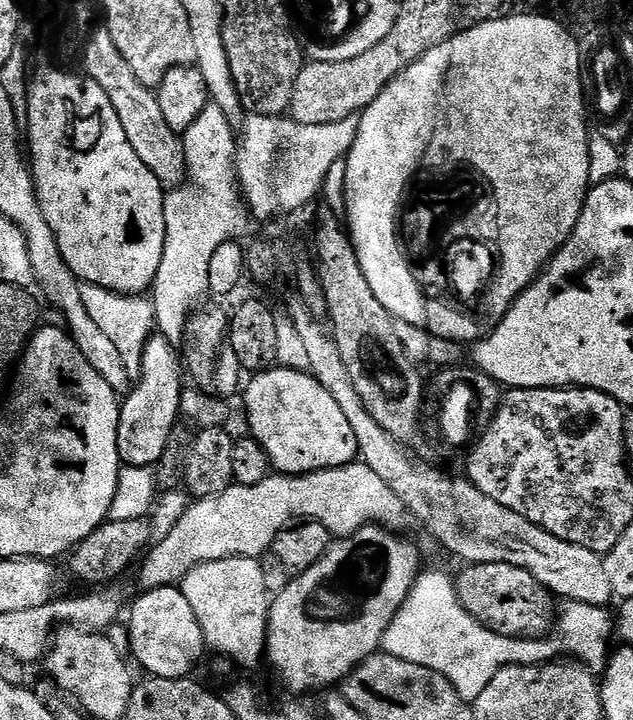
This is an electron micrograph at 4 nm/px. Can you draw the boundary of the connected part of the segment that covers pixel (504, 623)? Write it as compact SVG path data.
M506 562L469 564L455 577L456 593L462 606L482 626L499 636L519 636L526 640L547 637L558 620L558 604L548 589L530 574Z

